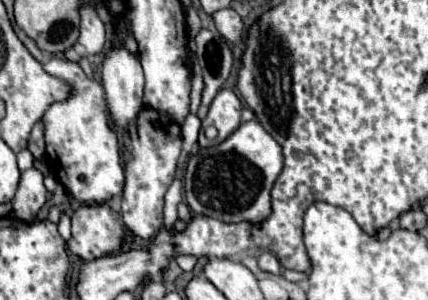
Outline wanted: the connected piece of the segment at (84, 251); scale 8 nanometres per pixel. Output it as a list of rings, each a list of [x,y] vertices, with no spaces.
[[[108,203],[80,205],[72,213],[72,237],[66,241],[72,255],[86,261],[112,255],[124,243],[124,225]]]

